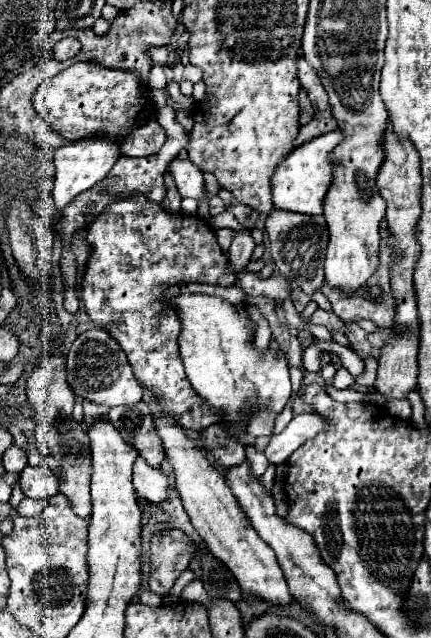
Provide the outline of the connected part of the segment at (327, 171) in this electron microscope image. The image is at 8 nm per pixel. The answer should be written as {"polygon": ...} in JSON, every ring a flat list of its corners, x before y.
{"polygon":[[331,131,323,137,315,137,301,145,299,149,291,151,281,165,277,165,271,177,271,193,273,193,273,207,281,211,295,211,307,215,321,215,323,213,323,199,333,179,333,165,329,163,329,153,335,145,343,141,341,131]]}

